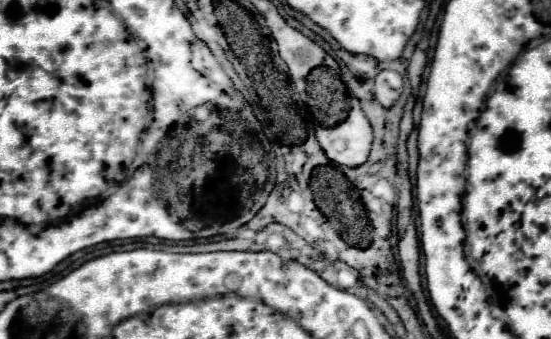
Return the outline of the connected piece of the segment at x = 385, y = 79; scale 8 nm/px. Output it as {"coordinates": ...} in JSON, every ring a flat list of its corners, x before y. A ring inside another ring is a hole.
{"coordinates":[[381,71,375,77,375,97,383,107,391,107,403,91,403,77,397,71]]}

